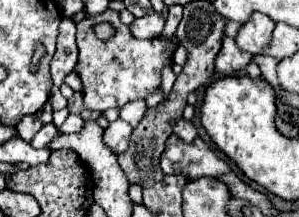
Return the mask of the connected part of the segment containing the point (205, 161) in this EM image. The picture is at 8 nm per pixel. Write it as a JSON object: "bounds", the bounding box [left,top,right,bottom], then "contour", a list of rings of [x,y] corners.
{"bounds":[161,135,229,179],"contour":[[[171,135],[167,139],[167,147],[171,145],[179,147],[183,155],[175,163],[171,163],[167,153],[161,155],[161,169],[165,175],[183,173],[189,179],[199,179],[199,177],[219,177],[229,171],[229,165],[223,159],[219,159],[199,137],[193,143],[185,143],[177,135]]]}

